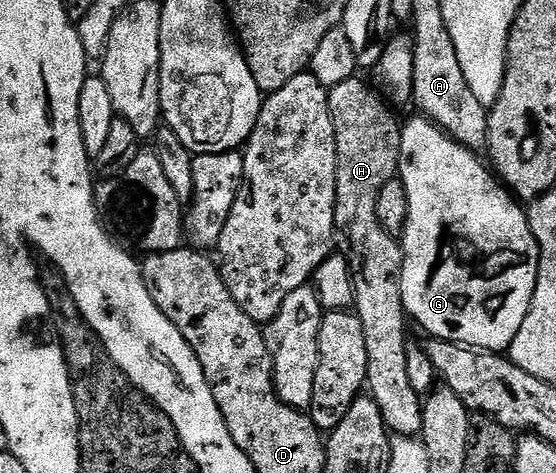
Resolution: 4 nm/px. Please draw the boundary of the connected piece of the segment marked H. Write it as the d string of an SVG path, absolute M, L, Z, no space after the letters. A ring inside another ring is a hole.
M354 76L343 80L343 84L335 84L328 87L329 91L329 107L331 108L331 116L335 124L335 152L337 159L335 160L335 235L336 249L345 257L347 264L351 268L351 276L353 277L353 305L352 309L359 316L359 324L363 324L363 340L367 340L367 383L368 393L372 400L378 405L379 412L385 421L386 430L394 435L402 438L412 438L420 435L421 425L423 424L423 416L421 408L423 405L422 395L415 392L415 388L411 388L411 380L407 380L407 368L405 361L407 360L407 335L405 335L405 322L407 323L407 315L405 305L403 304L403 288L401 287L401 269L403 268L403 252L401 251L401 243L394 235L389 234L383 228L383 224L379 224L379 216L375 212L375 204L379 200L379 192L383 192L383 184L387 184L393 178L398 177L397 165L399 164L399 148L401 147L401 128L402 123L397 122L397 118L392 114L390 103L386 102L368 81L365 82L361 76Z

